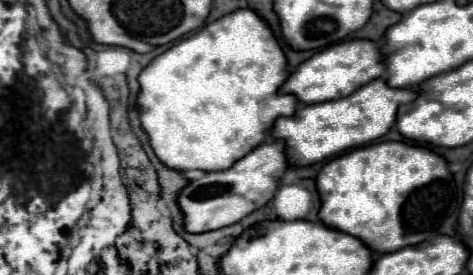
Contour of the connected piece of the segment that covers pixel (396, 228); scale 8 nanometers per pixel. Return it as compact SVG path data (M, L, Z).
M399 141L373 143L331 159L317 175L317 191L321 199L319 219L331 229L339 229L341 233L361 239L373 253L391 253L435 239L445 217L457 209L455 181L447 161L425 147Z

